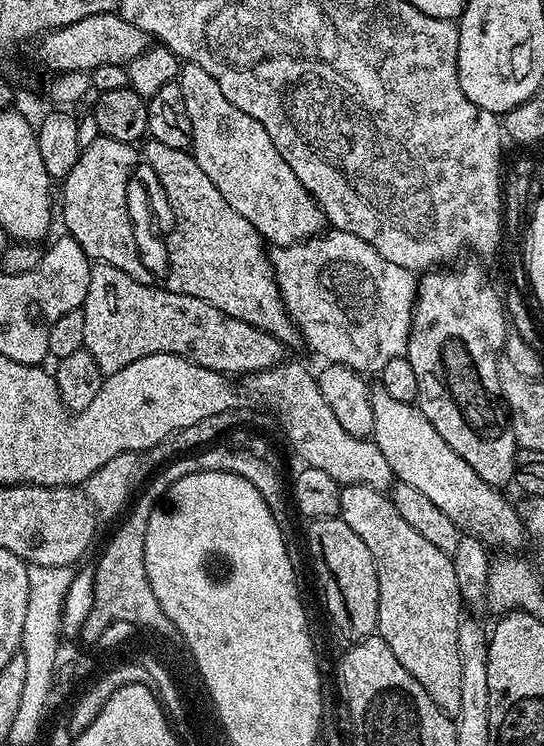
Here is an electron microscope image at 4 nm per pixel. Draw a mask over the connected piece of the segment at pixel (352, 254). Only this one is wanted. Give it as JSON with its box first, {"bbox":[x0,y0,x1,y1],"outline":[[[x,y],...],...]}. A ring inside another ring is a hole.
{"bbox":[271,231,417,374],"outline":[[[325,231],[309,240],[285,244],[271,249],[272,269],[278,282],[284,309],[296,323],[303,343],[309,344],[325,361],[344,364],[361,374],[378,374],[390,358],[405,355],[408,331],[412,325],[412,309],[416,306],[417,277],[410,270],[397,266],[374,250],[362,238],[349,232]]]}

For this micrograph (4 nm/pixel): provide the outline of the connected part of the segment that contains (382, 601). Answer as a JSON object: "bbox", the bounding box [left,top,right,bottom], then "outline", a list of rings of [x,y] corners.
{"bbox":[338,484,462,714],"outline":[[[345,484],[341,487],[338,516],[339,519],[346,522],[346,526],[350,526],[350,530],[354,530],[354,534],[358,534],[358,538],[362,538],[362,542],[366,542],[366,546],[370,549],[370,554],[374,558],[374,566],[378,574],[378,622],[376,623],[378,635],[386,642],[386,646],[390,646],[390,650],[394,650],[394,658],[398,658],[398,662],[402,662],[402,666],[406,666],[406,670],[410,670],[410,674],[414,674],[418,686],[422,686],[426,690],[426,694],[430,694],[432,701],[442,711],[449,714],[456,713],[462,699],[462,662],[458,662],[458,626],[462,619],[462,601],[458,590],[458,578],[454,578],[451,555],[438,550],[438,546],[433,546],[429,540],[422,538],[422,534],[418,534],[418,530],[413,530],[402,519],[402,514],[398,514],[398,510],[394,510],[391,495],[374,490],[365,484]]]}

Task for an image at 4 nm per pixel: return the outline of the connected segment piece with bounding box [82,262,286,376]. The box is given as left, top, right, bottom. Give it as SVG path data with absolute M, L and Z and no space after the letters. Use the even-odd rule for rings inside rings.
M93 263L90 286L86 290L82 309L86 322L83 348L91 354L94 362L98 362L104 376L113 376L118 370L130 366L130 362L138 362L138 358L146 358L150 354L178 354L198 366L206 366L206 370L225 374L264 372L268 368L275 368L285 359L286 348L278 338L246 322L238 322L238 318L230 318L230 314L210 306L210 302L202 298L174 294L164 286L156 287L155 283L138 282L130 278L130 274L109 264Z

